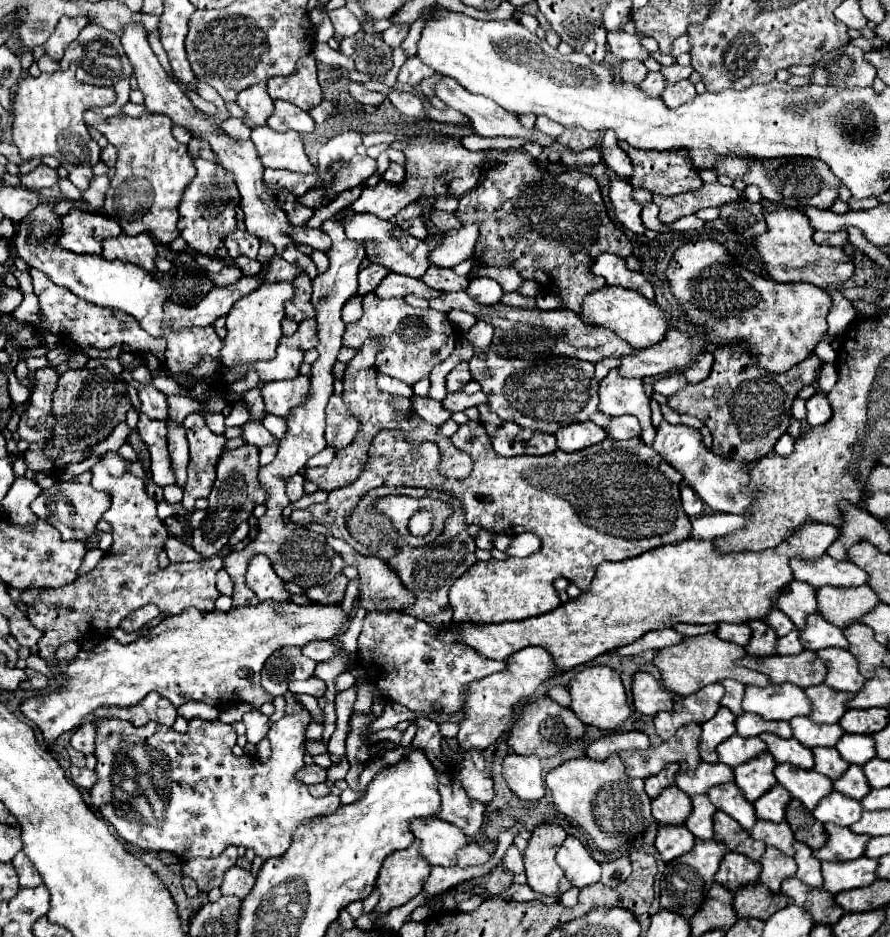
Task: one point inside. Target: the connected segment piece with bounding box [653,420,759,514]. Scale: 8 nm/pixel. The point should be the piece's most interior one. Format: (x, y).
(725, 486)

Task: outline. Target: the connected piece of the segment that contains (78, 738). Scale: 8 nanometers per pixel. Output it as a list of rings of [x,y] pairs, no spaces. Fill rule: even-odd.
[[[95,716],[85,718],[85,722],[77,728],[77,732],[71,736],[71,746],[83,754],[93,754],[95,748]]]

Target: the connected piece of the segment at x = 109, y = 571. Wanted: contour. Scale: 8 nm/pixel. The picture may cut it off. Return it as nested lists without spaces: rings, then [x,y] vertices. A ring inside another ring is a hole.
[[[105,452],[99,462],[91,468],[91,486],[111,494],[111,508],[103,514],[103,520],[111,524],[113,544],[101,558],[101,562],[87,574],[79,576],[73,584],[63,588],[49,588],[41,600],[29,608],[29,620],[33,626],[43,630],[39,646],[39,658],[55,662],[55,648],[69,641],[83,641],[95,635],[95,630],[113,632],[119,622],[145,604],[156,604],[166,616],[182,613],[189,607],[201,612],[215,609],[219,590],[215,588],[217,572],[223,568],[219,556],[201,562],[169,564],[169,568],[157,568],[159,548],[165,546],[169,532],[157,518],[155,500],[145,494],[143,480],[131,474],[131,462],[119,456],[119,452]],[[87,616],[90,623],[84,624],[78,617]],[[88,629],[88,630],[84,630]],[[57,630],[57,632],[55,632]]]

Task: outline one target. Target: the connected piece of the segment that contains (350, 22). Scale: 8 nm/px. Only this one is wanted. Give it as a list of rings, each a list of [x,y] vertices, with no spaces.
[[[347,6],[337,8],[337,10],[331,10],[331,12],[329,12],[329,18],[331,18],[333,26],[335,26],[335,34],[339,34],[339,36],[343,36],[343,38],[353,36],[353,34],[357,34],[357,32],[361,30],[359,20],[349,12]]]

